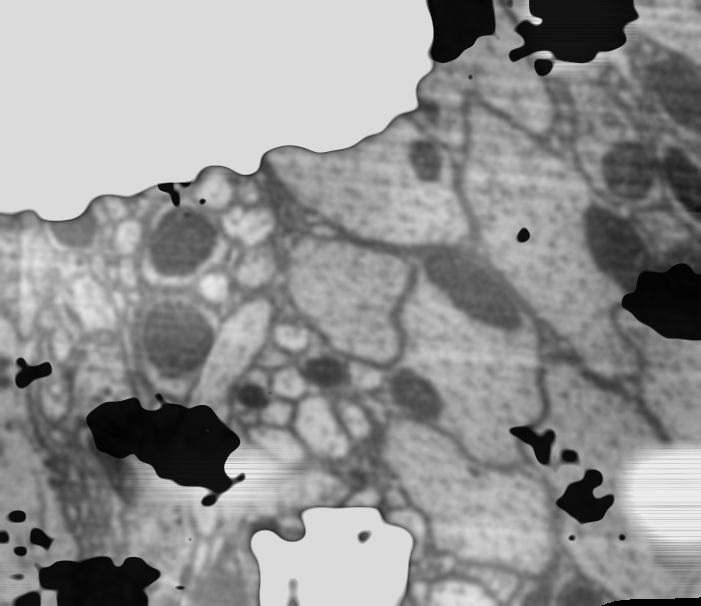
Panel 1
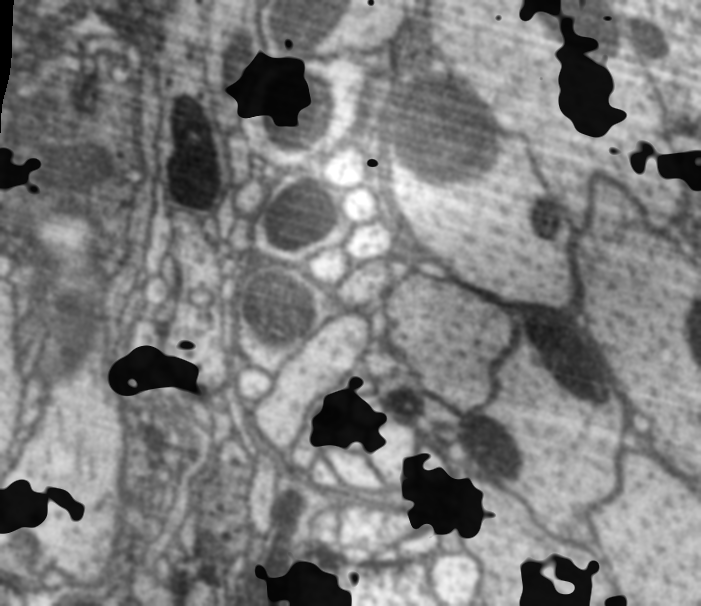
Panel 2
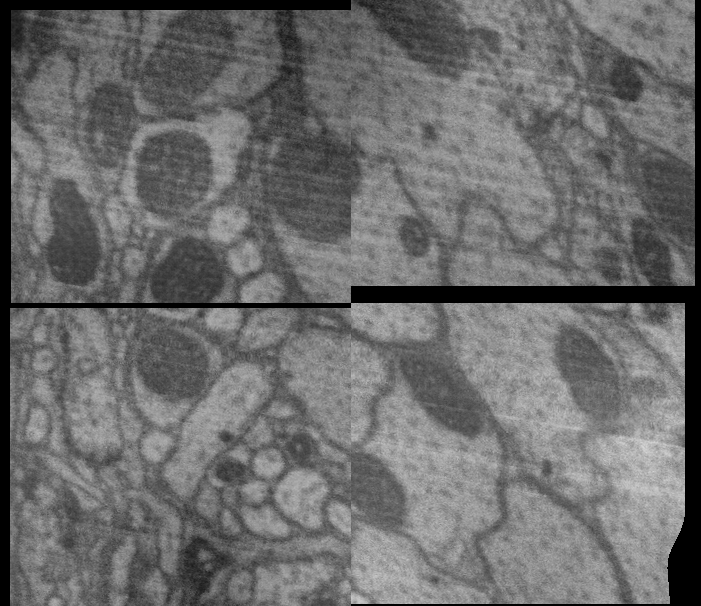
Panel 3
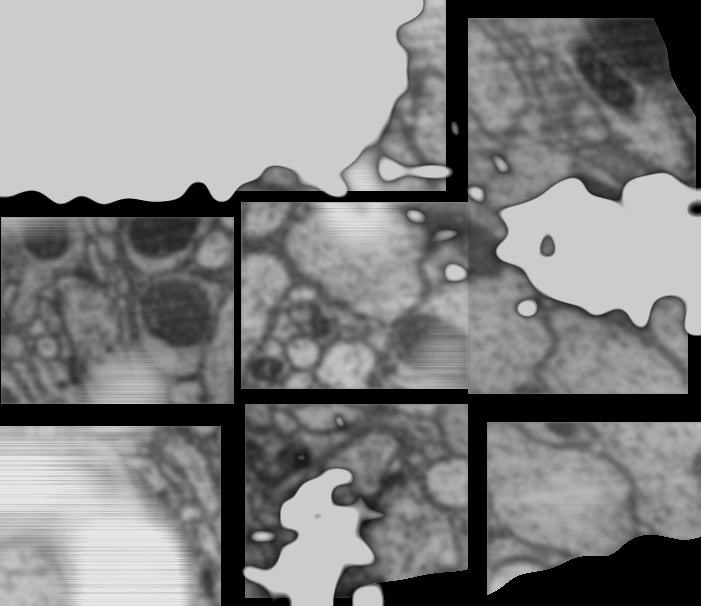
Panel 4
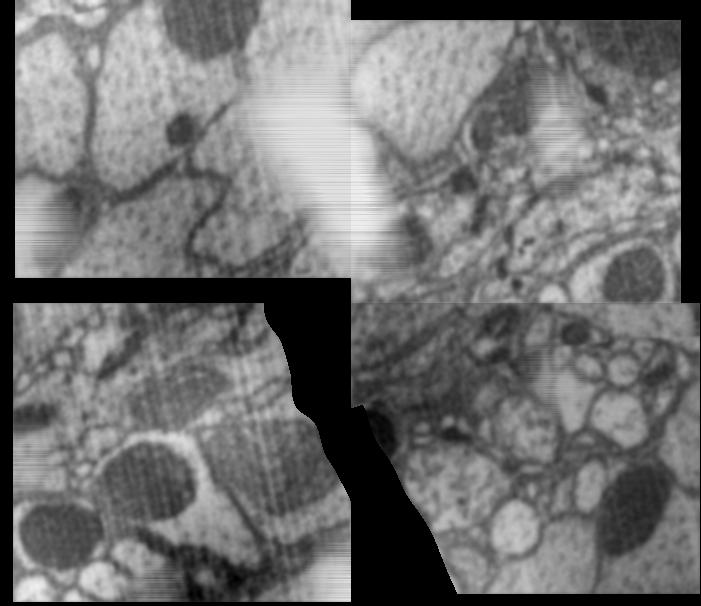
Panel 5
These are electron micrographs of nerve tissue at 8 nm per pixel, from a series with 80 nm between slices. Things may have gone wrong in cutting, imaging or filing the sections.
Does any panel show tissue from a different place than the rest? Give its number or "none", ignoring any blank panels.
none

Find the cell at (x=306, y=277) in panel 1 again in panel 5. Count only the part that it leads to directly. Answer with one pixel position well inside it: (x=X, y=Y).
(x=35, y=115)

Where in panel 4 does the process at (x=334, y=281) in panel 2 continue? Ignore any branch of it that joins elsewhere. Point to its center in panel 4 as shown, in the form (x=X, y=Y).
(x=218, y=249)

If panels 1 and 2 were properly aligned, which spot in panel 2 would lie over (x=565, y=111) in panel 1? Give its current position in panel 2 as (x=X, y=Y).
(x=686, y=194)

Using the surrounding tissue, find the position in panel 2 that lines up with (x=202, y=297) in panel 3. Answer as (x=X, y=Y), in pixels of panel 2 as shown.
(x=319, y=232)

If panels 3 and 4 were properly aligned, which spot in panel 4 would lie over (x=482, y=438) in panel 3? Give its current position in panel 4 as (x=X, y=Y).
(x=504, y=273)

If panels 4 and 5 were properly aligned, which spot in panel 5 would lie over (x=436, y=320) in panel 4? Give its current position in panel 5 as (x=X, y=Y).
(x=664, y=496)

